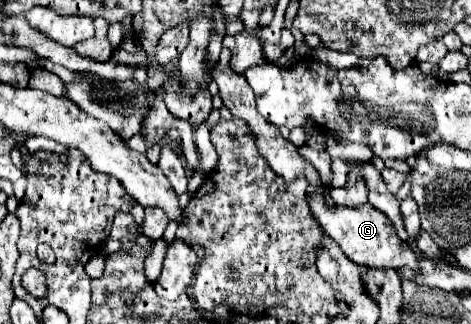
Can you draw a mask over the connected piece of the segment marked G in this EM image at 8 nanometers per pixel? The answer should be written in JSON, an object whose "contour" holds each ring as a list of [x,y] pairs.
{"contour":[[[309,188],[309,206],[313,216],[321,222],[323,230],[339,244],[339,248],[357,264],[371,264],[373,268],[401,268],[409,266],[417,272],[419,270],[419,254],[401,238],[397,238],[395,228],[387,216],[383,216],[379,210],[375,210],[371,204],[363,204],[357,208],[337,206],[335,210],[329,210],[323,204],[323,192]]]}

